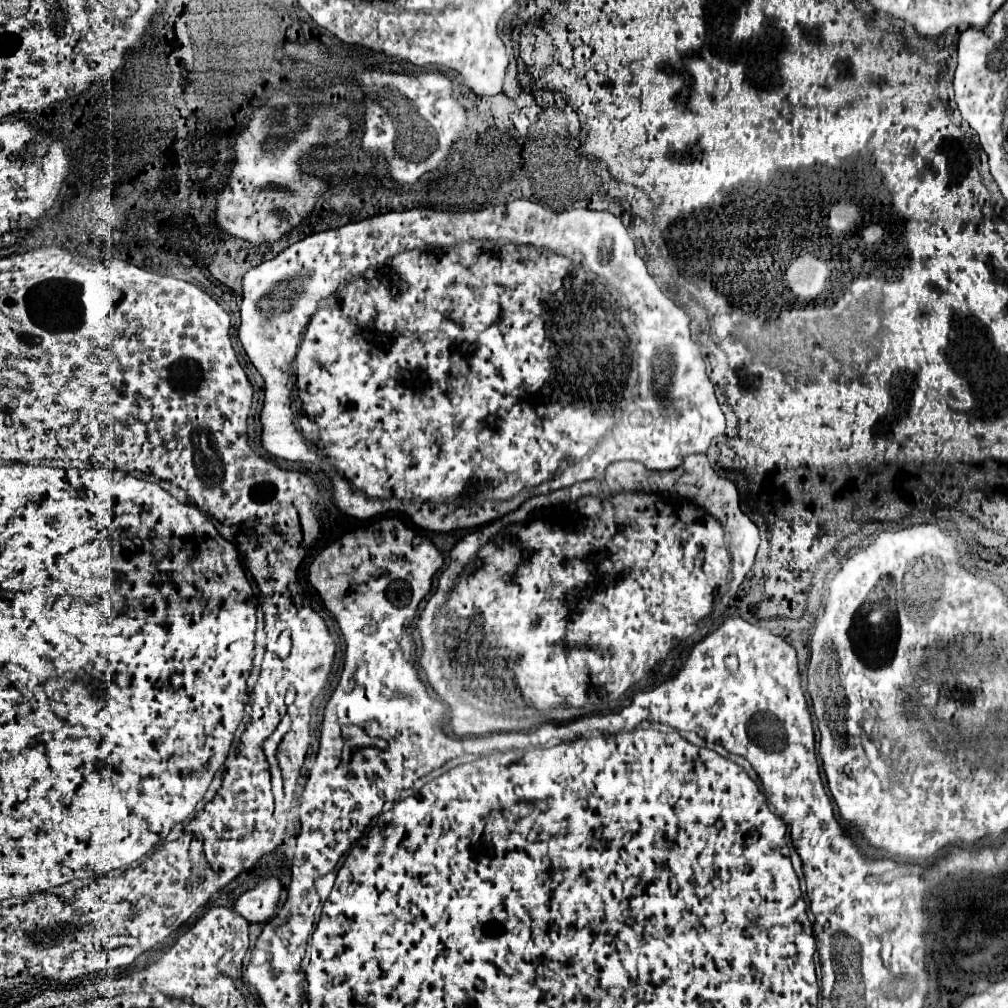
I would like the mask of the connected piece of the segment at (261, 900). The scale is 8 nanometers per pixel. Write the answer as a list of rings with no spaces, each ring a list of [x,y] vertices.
[[[264,878],[236,900],[234,910],[238,910],[248,922],[268,922],[276,914],[280,888],[278,878]]]

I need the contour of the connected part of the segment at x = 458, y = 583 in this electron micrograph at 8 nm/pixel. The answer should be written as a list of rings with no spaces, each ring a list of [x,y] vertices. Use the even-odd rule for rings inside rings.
[[[714,446],[709,447],[707,458],[704,454],[694,454],[686,458],[678,470],[668,470],[666,474],[654,474],[654,470],[646,470],[638,462],[614,462],[606,468],[603,480],[585,480],[566,488],[570,488],[569,501],[572,502],[538,508],[522,522],[514,522],[508,514],[500,518],[498,524],[486,524],[464,536],[460,544],[452,548],[450,566],[440,576],[438,590],[450,594],[446,606],[438,610],[438,604],[430,598],[420,616],[418,630],[424,642],[420,664],[436,694],[448,702],[452,710],[450,726],[456,736],[466,736],[466,732],[470,732],[468,736],[484,736],[488,732],[538,728],[540,724],[532,722],[546,714],[546,710],[614,702],[628,692],[630,686],[634,692],[650,690],[674,674],[682,652],[722,622],[728,604],[720,604],[720,596],[728,590],[730,560],[734,590],[754,564],[760,536],[756,524],[740,510],[738,496],[739,489],[741,503],[742,496],[750,499],[750,482],[740,470],[714,470]],[[650,490],[676,492],[682,498],[672,494],[646,494]],[[604,491],[609,492],[608,496],[595,496]],[[722,528],[726,530],[726,544]],[[434,632],[438,634],[440,664],[436,664]],[[490,678],[510,682],[490,682]]]

